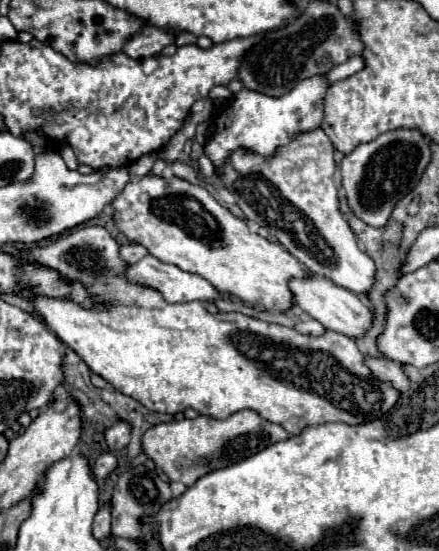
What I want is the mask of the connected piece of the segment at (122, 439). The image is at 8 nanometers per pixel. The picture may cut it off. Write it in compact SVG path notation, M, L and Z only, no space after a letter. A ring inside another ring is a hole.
M117 421L113 427L109 427L105 431L105 441L107 441L107 445L109 445L111 451L113 449L119 451L119 449L127 447L129 437L131 437L131 427L125 421Z

